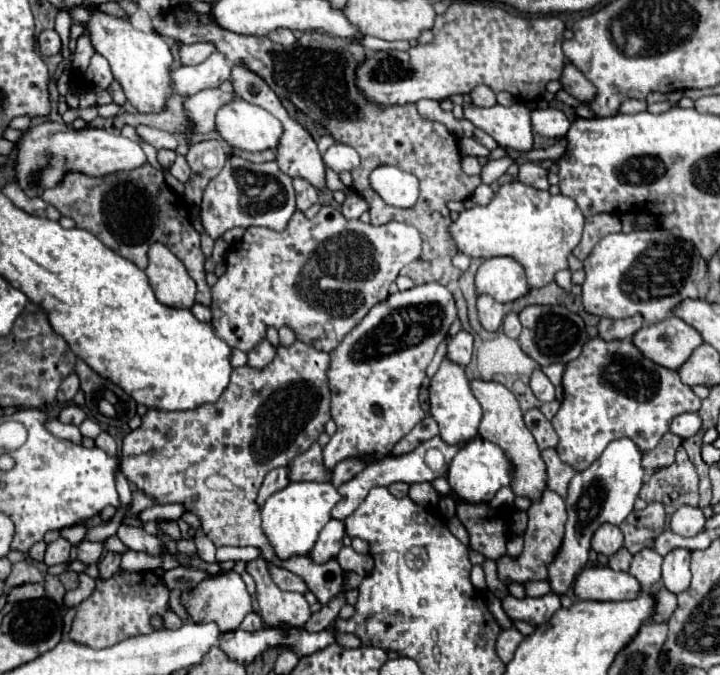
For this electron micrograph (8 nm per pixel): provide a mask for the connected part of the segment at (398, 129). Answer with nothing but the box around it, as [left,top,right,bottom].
[203,19,481,285]

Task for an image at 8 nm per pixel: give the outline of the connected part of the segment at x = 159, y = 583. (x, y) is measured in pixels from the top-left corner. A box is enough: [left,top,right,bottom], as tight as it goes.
[69,571,181,649]

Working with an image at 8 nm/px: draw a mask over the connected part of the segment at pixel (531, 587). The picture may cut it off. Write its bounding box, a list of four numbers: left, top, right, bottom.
[523,581,551,597]

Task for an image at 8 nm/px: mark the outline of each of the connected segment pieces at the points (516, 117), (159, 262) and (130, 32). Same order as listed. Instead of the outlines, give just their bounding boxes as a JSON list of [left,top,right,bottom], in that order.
[[463,101,533,151],[145,243,195,309],[69,3,173,113]]

